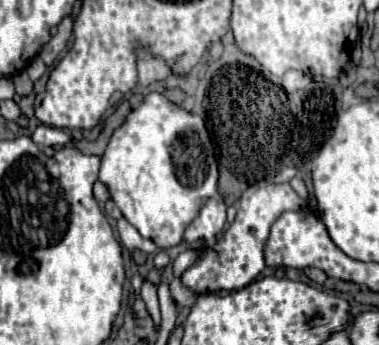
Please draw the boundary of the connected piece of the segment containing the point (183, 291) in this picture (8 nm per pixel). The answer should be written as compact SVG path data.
M174 279L174 281L170 283L170 293L172 293L172 299L176 301L176 305L180 305L180 307L192 307L194 301L196 301L196 295L190 293L190 291L180 283L180 279Z

